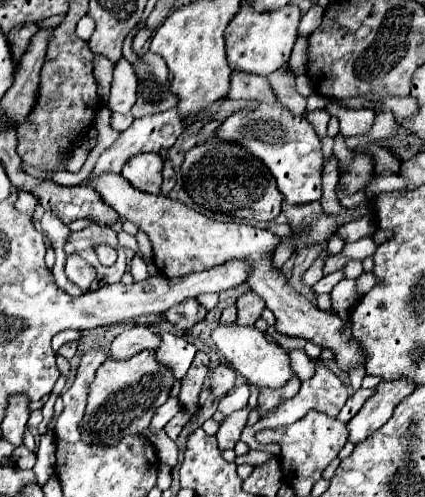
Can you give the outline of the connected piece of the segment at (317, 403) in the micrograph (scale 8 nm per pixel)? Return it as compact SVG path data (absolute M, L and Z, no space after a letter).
M316 359L316 375L314 375L310 381L302 381L302 387L300 387L298 395L292 397L290 401L286 401L284 405L280 405L276 411L272 411L272 413L266 415L264 419L260 419L256 425L246 427L244 433L242 433L242 441L248 443L250 449L256 449L256 451L270 451L272 455L278 455L278 453L280 453L280 447L278 447L276 443L268 443L268 445L260 443L260 441L256 439L256 433L258 433L258 431L290 425L290 423L302 419L302 417L304 417L308 411L312 411L312 409L314 409L314 411L320 411L320 413L326 413L326 415L330 415L330 417L336 417L336 415L340 413L340 409L344 407L346 399L348 399L348 389L344 387L344 383L342 383L320 359Z

